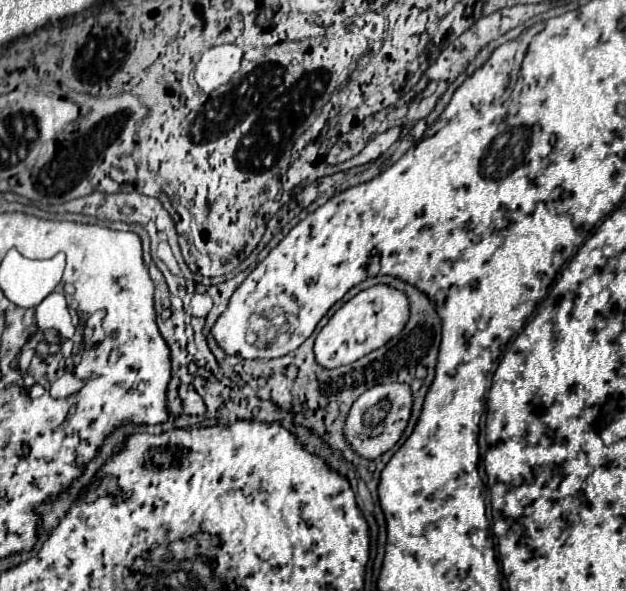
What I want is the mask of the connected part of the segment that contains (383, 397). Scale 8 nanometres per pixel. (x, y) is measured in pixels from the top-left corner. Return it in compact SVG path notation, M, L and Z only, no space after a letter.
M405 382L373 386L373 388L365 390L351 406L347 422L345 422L345 436L359 456L373 460L373 458L385 454L387 450L391 450L399 442L399 438L409 422L411 410L413 410L411 386L407 386Z

